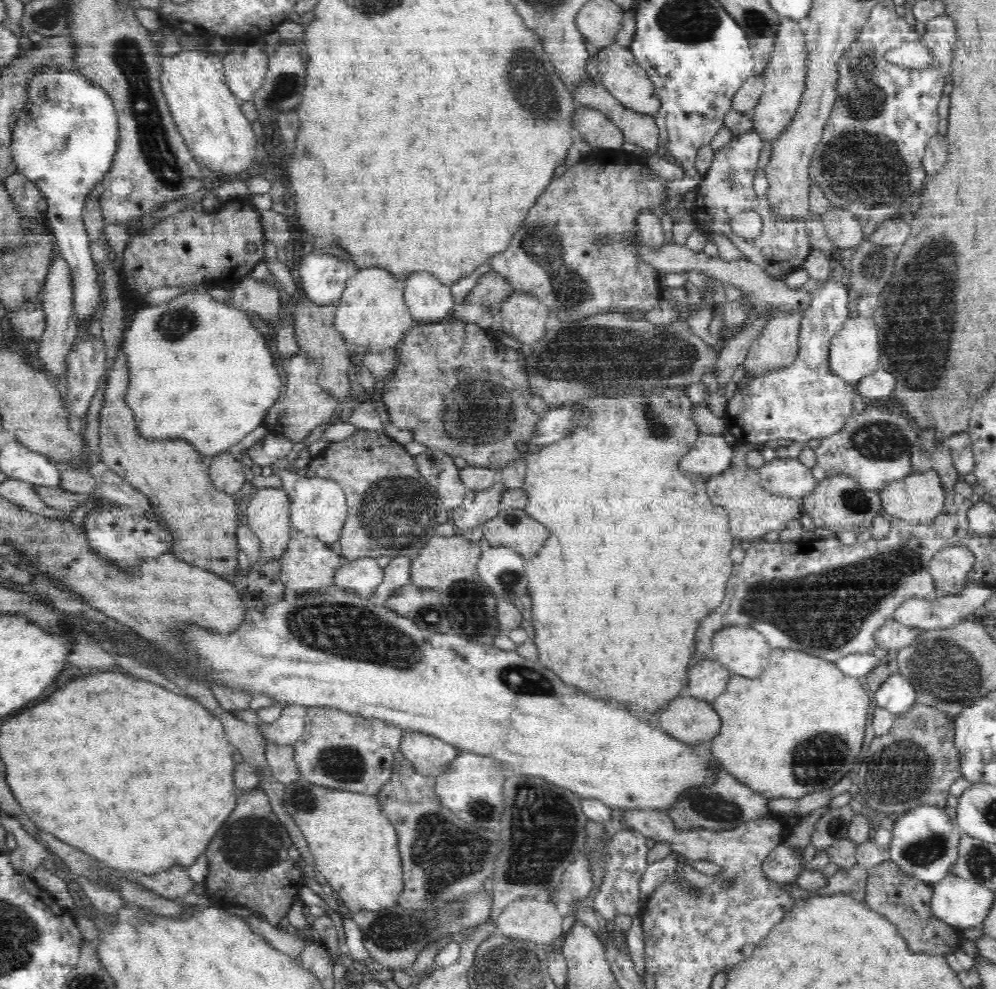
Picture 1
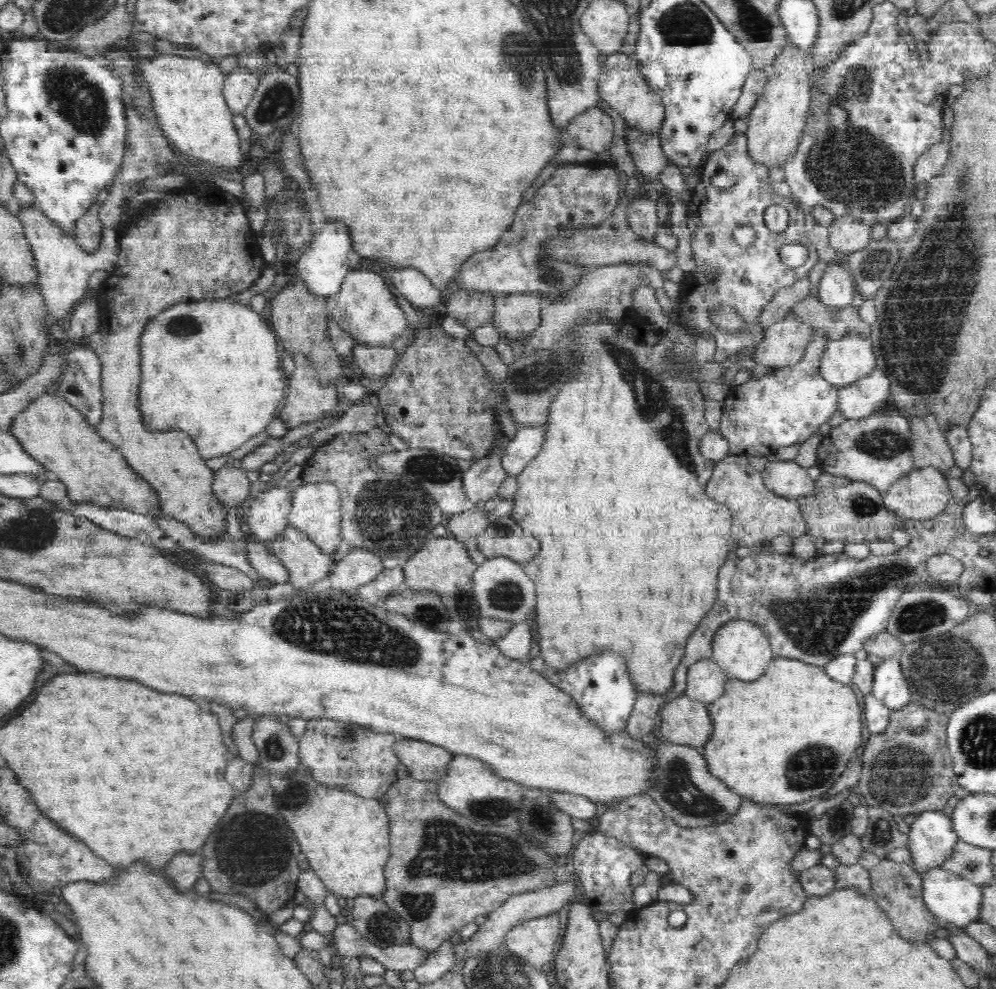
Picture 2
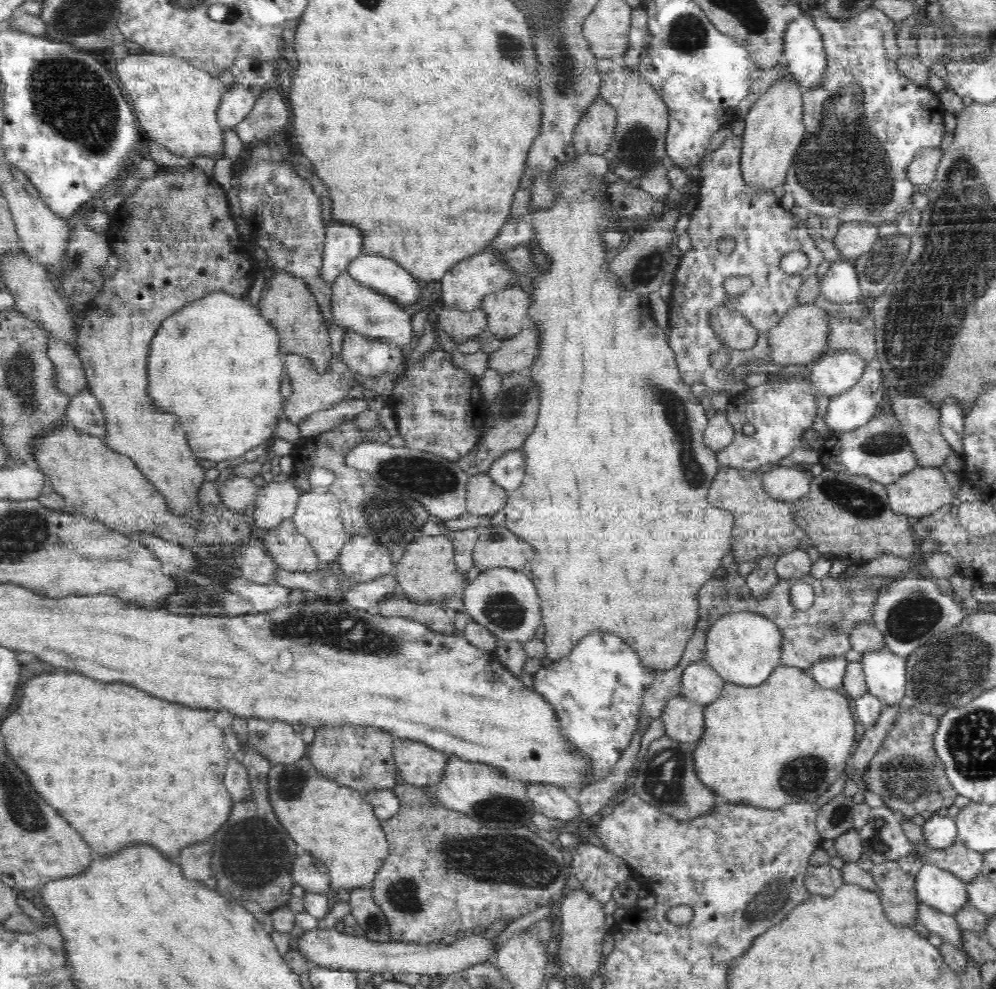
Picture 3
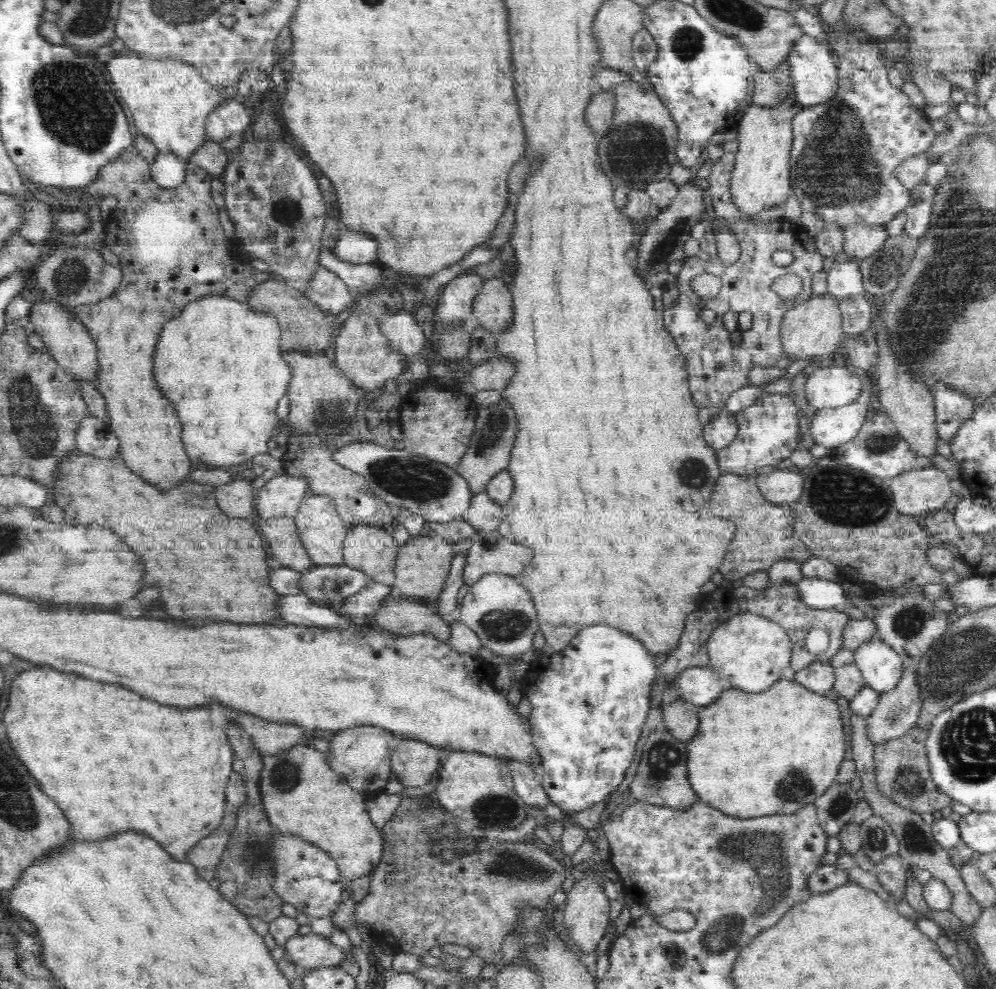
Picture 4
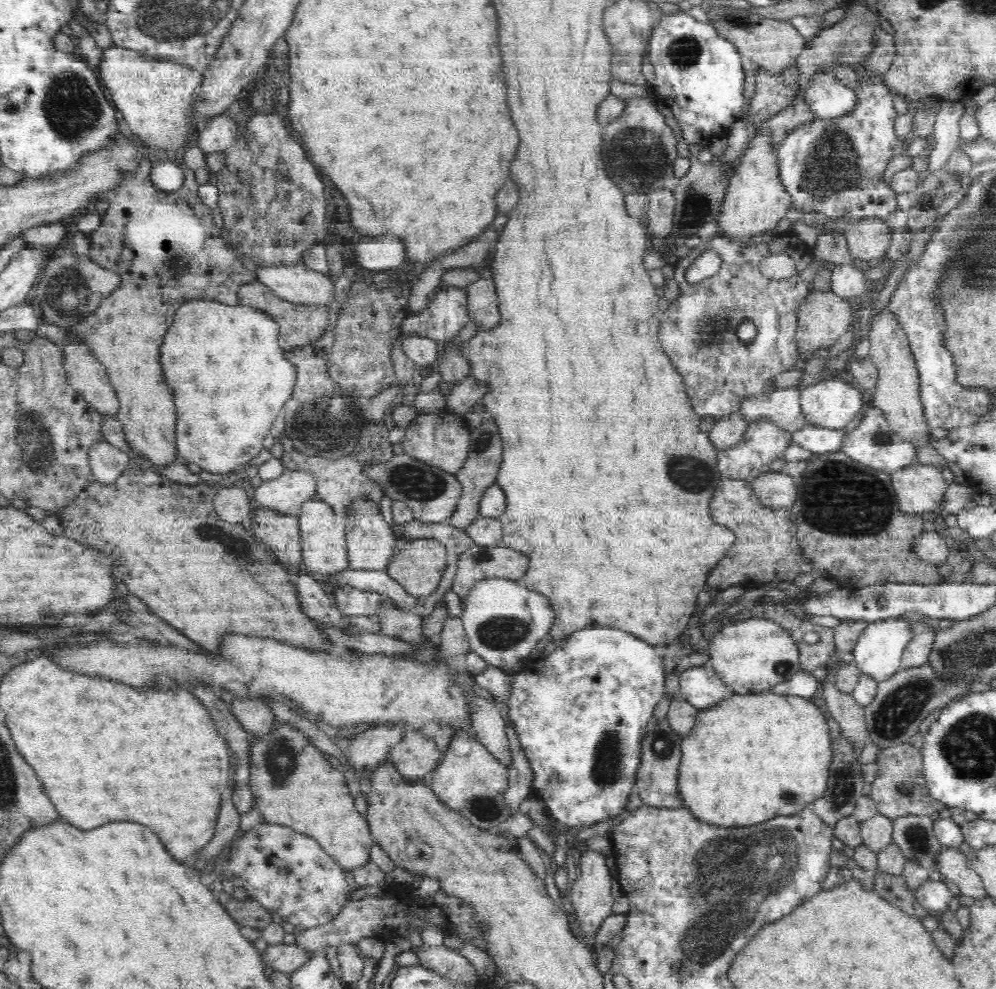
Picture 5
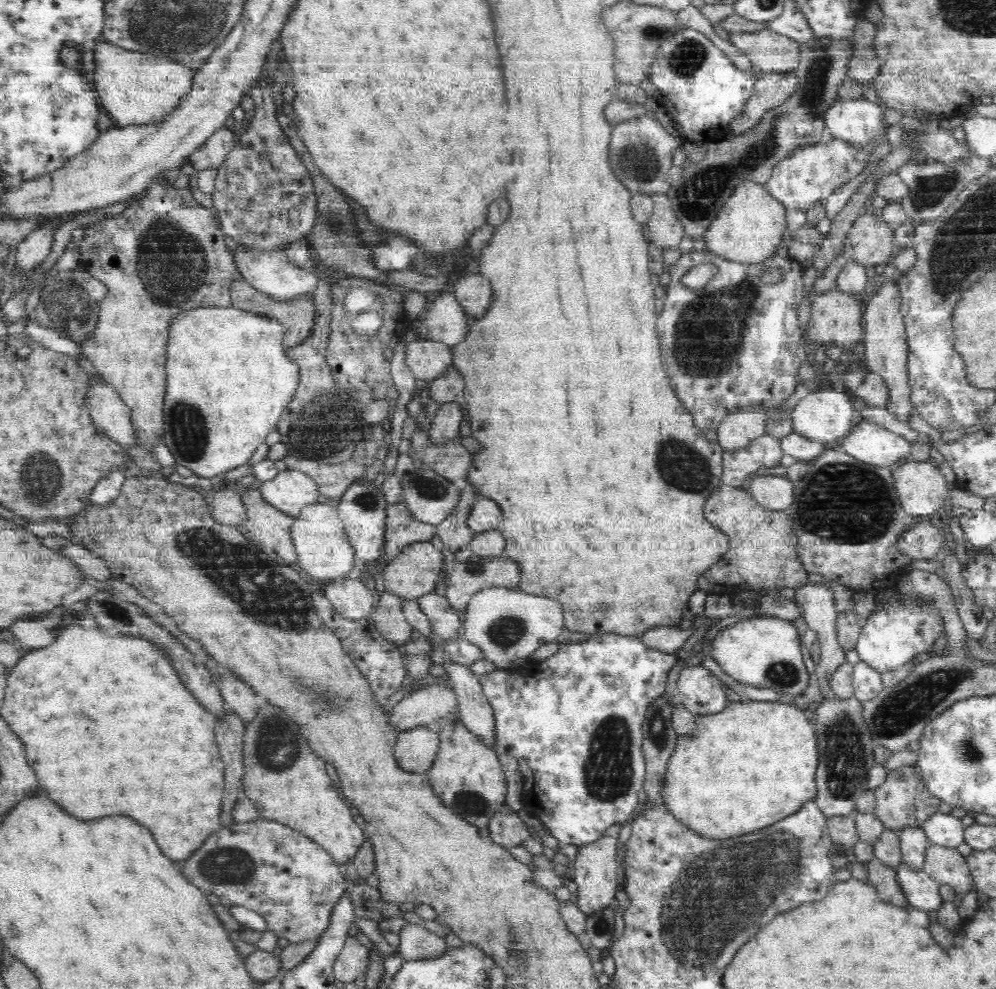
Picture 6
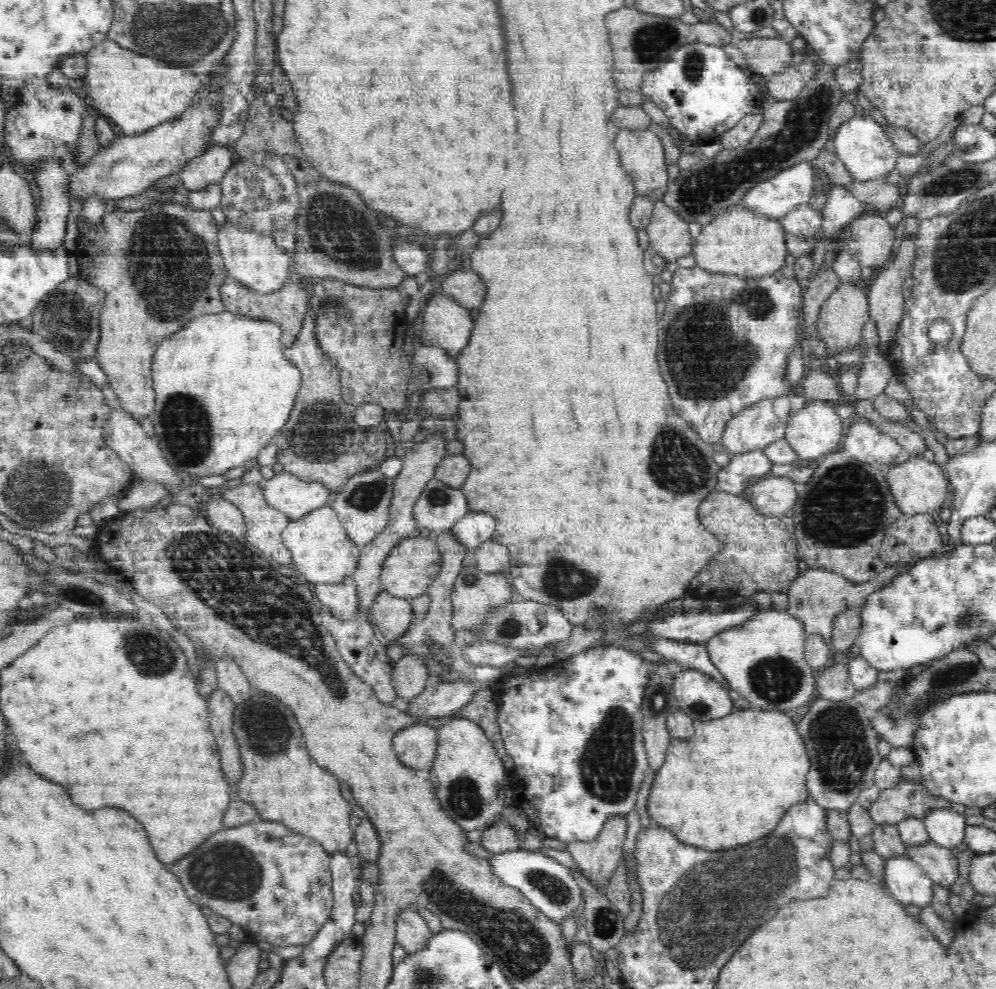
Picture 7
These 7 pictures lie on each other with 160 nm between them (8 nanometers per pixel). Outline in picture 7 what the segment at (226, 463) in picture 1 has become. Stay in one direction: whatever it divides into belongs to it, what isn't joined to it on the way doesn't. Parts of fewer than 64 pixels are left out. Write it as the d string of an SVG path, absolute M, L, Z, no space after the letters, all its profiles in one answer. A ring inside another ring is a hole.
M211 494L207 498L207 511L207 519L214 528L237 537L238 540L244 539L247 524L245 517L236 504Z

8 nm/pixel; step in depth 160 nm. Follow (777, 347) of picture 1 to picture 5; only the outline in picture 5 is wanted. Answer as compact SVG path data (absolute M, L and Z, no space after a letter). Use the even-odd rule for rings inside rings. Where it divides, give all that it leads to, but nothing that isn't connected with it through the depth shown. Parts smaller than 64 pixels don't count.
M812 290L800 305L798 314L798 331L794 336L798 350L801 353L814 352L818 348L827 348L836 343L842 334L851 330L854 313L850 302L831 291Z

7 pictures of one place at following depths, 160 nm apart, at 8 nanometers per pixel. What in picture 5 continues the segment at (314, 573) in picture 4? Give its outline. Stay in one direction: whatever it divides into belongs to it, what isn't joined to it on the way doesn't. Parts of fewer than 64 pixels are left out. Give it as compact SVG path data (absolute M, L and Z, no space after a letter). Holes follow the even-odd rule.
M348 567L342 572L330 574L330 580L324 584L333 590L348 585L358 590L380 593L384 598L393 600L398 608L405 608L406 612L416 612L416 608L421 605L421 598L410 595L387 573L387 569L354 570Z

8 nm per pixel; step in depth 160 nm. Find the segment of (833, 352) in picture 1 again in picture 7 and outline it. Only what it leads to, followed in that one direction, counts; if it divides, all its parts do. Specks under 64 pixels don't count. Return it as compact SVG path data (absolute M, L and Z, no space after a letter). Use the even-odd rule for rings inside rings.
M808 402L808 406L804 406L789 416L788 421L783 438L798 455L797 464L808 464L812 460L817 461L824 454L841 449L840 440L844 439L848 424L846 420L837 415L837 412L834 412L832 402L812 402L812 404Z

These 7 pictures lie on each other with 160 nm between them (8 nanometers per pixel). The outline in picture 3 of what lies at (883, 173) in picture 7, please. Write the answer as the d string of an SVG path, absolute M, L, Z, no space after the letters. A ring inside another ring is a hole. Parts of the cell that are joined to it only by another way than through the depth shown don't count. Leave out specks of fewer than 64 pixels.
M800 12L790 20L783 38L783 53L788 57L788 72L793 74L802 90L822 84L826 70L826 52L821 32L813 15Z

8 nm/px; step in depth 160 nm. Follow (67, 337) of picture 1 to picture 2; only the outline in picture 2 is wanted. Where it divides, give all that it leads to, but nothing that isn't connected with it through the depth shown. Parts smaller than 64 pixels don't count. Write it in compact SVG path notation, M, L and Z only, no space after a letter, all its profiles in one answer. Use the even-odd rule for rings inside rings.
M35 204L31 207L18 208L16 215L21 220L25 239L30 243L31 252L36 258L39 288L44 297L44 303L52 316L62 318L68 314L68 310L74 308L76 302L80 302L80 298L84 298L84 292L90 292L88 281L94 272L110 273L114 270L121 255L120 247L118 247L118 231L104 228L104 237L99 250L96 253L84 253L70 233L63 231L54 221L48 219L42 209Z

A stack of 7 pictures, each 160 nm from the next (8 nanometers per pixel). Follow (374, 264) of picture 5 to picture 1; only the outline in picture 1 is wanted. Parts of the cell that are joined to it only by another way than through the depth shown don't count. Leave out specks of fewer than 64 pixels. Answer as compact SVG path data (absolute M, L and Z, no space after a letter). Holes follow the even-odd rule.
M306 254L300 266L300 292L317 305L336 304L346 289L348 280L358 269L332 254Z

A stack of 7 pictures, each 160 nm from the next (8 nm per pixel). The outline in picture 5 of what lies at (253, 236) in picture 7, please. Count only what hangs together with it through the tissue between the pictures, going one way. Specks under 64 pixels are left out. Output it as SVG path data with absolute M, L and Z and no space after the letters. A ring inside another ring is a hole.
M301 262L289 267L259 267L255 274L257 282L294 304L328 307L334 300L334 282L325 273L306 268Z

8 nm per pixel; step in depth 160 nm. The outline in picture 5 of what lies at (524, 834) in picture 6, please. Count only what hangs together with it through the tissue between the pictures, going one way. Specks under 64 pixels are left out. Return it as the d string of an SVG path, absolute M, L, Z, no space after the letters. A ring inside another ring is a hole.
M505 716L505 731L509 739L510 751L512 752L512 764L508 766L509 788L506 792L506 805L508 805L509 814L518 813L520 804L532 795L532 783L534 773L530 769L530 764L526 759L523 747L520 746L518 735L514 733L511 720Z

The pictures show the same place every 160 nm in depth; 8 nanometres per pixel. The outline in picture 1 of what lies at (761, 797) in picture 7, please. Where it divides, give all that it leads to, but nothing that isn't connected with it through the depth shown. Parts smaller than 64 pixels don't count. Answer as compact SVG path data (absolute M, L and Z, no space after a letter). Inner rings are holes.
M792 648L773 649L770 653L770 660L766 670L760 676L754 678L746 678L738 674L732 674L728 681L726 690L715 698L712 702L713 709L721 717L720 732L711 742L712 755L722 765L722 771L726 771L732 775L735 780L747 786L750 791L760 793L768 799L788 798L798 799L831 788L832 785L838 784L840 779L844 779L846 775L854 768L858 756L860 754L864 737L866 720L868 720L868 708L870 708L870 698L866 696L864 688L860 686L858 678L846 676L834 661L822 660L821 657L812 656L808 652L800 652Z

